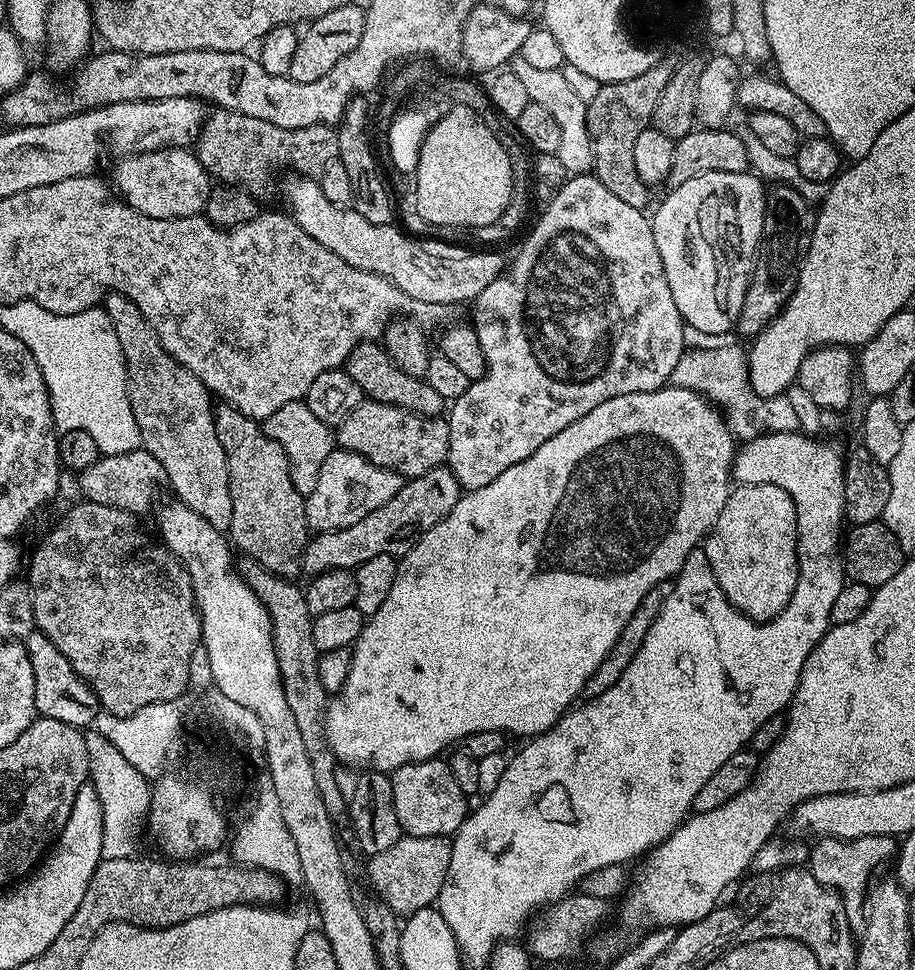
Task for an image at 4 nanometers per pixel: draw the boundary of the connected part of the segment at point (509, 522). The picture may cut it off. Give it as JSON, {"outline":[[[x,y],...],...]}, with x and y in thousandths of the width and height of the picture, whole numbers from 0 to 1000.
{"outline":[[[727,398],[714,404],[680,406],[675,410],[667,410],[667,414],[658,414],[658,419],[649,419],[649,423],[645,423],[645,427],[632,431],[632,435],[623,435],[623,439],[619,439],[619,443],[610,443],[610,447],[605,447],[605,452],[601,452],[601,456],[592,456],[592,460],[588,460],[588,464],[584,464],[584,468],[579,468],[579,472],[557,480],[557,485],[549,485],[549,489],[544,489],[544,493],[540,493],[540,497],[531,497],[531,501],[517,507],[507,507],[496,522],[496,526],[492,526],[492,530],[487,530],[487,534],[483,534],[483,538],[479,538],[473,544],[461,549],[458,559],[447,569],[443,569],[440,573],[436,574],[431,604],[426,604],[426,612],[422,615],[422,621],[417,621],[417,625],[413,625],[413,629],[407,635],[401,636],[396,654],[384,667],[383,695],[370,713],[357,723],[357,729],[353,736],[354,759],[358,763],[360,772],[366,782],[373,789],[385,794],[405,794],[427,798],[445,788],[475,784],[484,776],[481,774],[492,770],[497,763],[498,766],[505,765],[509,760],[523,755],[549,755],[556,760],[580,761],[605,749],[612,743],[613,738],[631,725],[630,716],[633,719],[637,714],[638,705],[645,699],[645,695],[649,695],[649,691],[654,691],[658,681],[668,674],[669,667],[678,661],[678,655],[684,641],[689,641],[689,637],[697,629],[697,625],[703,621],[709,608],[719,600],[734,598],[745,588],[745,584],[752,578],[754,571],[766,564],[767,558],[777,547],[786,527],[793,520],[797,506],[801,502],[800,474],[804,470],[805,461],[805,455],[792,436],[787,421],[779,416],[774,409],[765,408],[758,402]]]}

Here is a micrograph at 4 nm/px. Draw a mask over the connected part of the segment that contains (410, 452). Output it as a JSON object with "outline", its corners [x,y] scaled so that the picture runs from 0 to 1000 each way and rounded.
{"outline":[[[399,410],[366,442],[365,454],[375,465],[386,466],[419,482],[431,485],[437,491],[449,493],[460,491],[470,485],[482,481],[489,475],[492,464],[492,443],[489,432],[481,429],[458,429],[448,423],[439,423],[435,419],[419,416],[412,412]]]}

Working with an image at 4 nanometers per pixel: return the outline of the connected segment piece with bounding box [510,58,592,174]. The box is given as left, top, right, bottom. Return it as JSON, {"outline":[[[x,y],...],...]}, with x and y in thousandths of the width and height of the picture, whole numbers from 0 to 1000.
{"outline":[[[567,60],[558,63],[557,72],[562,76],[566,76],[566,81],[570,85],[570,90],[575,93],[578,104],[583,107],[591,107],[597,109],[597,113],[601,113],[601,118],[605,118],[605,126],[610,126],[610,135],[614,138],[614,146],[610,146],[610,155],[607,159],[613,164],[614,171],[621,179],[643,179],[647,177],[647,143],[643,137],[643,127],[640,126],[640,118],[643,116],[643,108],[636,101],[632,101],[632,97],[627,97],[627,92],[623,90],[623,85],[619,85],[615,73],[613,72],[591,72],[584,68],[579,68],[574,62]]]}

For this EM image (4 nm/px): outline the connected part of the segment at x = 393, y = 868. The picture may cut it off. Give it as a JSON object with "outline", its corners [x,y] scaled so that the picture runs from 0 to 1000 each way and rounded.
{"outline":[[[438,861],[426,876],[417,876],[417,880],[405,884],[402,891],[402,907],[405,919],[410,920],[417,931],[424,932],[426,938],[445,946],[462,936],[473,935],[481,927],[481,919],[487,909],[487,901],[492,897],[492,880],[494,867],[487,862],[447,862]]]}

